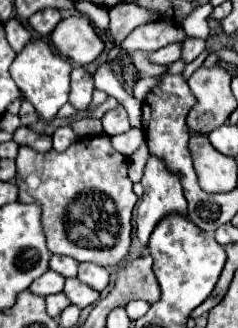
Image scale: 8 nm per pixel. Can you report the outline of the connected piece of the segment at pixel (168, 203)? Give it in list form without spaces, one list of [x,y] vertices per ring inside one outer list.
[[[158,158],[148,160],[142,176],[142,186],[144,186],[144,196],[140,198],[138,204],[136,236],[140,244],[146,246],[152,230],[162,218],[170,214],[186,216],[186,198],[174,174],[170,174],[166,166],[158,162]]]

